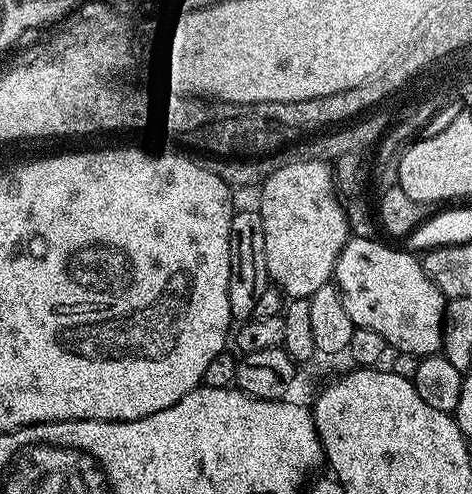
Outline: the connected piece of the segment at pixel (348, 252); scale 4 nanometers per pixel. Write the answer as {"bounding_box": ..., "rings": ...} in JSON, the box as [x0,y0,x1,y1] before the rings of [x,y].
{"bounding_box":[333,237,445,356],"rings":[[[352,237],[339,254],[333,275],[334,285],[339,287],[339,295],[345,304],[345,312],[349,312],[349,320],[357,328],[369,328],[378,332],[392,351],[400,350],[403,354],[426,356],[440,353],[443,349],[443,311],[445,299],[443,294],[429,280],[422,261],[414,253],[406,249],[394,250],[386,246],[382,240],[359,239]]]}

